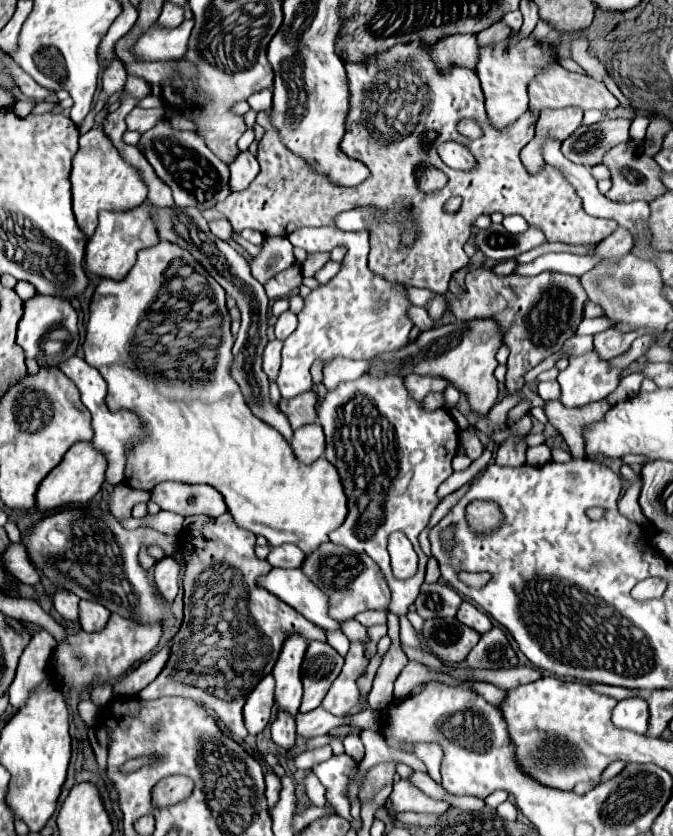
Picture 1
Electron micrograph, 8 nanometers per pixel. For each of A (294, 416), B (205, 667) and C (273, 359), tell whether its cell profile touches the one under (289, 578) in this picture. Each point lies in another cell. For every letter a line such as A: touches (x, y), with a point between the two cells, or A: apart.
A: apart
B: touches (287, 603)
C: apart

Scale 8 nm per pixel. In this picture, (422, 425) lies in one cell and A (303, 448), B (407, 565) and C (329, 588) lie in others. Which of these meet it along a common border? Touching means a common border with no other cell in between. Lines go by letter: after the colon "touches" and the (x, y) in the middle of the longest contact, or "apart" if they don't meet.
A: touches (324, 436)
B: touches (389, 555)
C: touches (374, 561)

